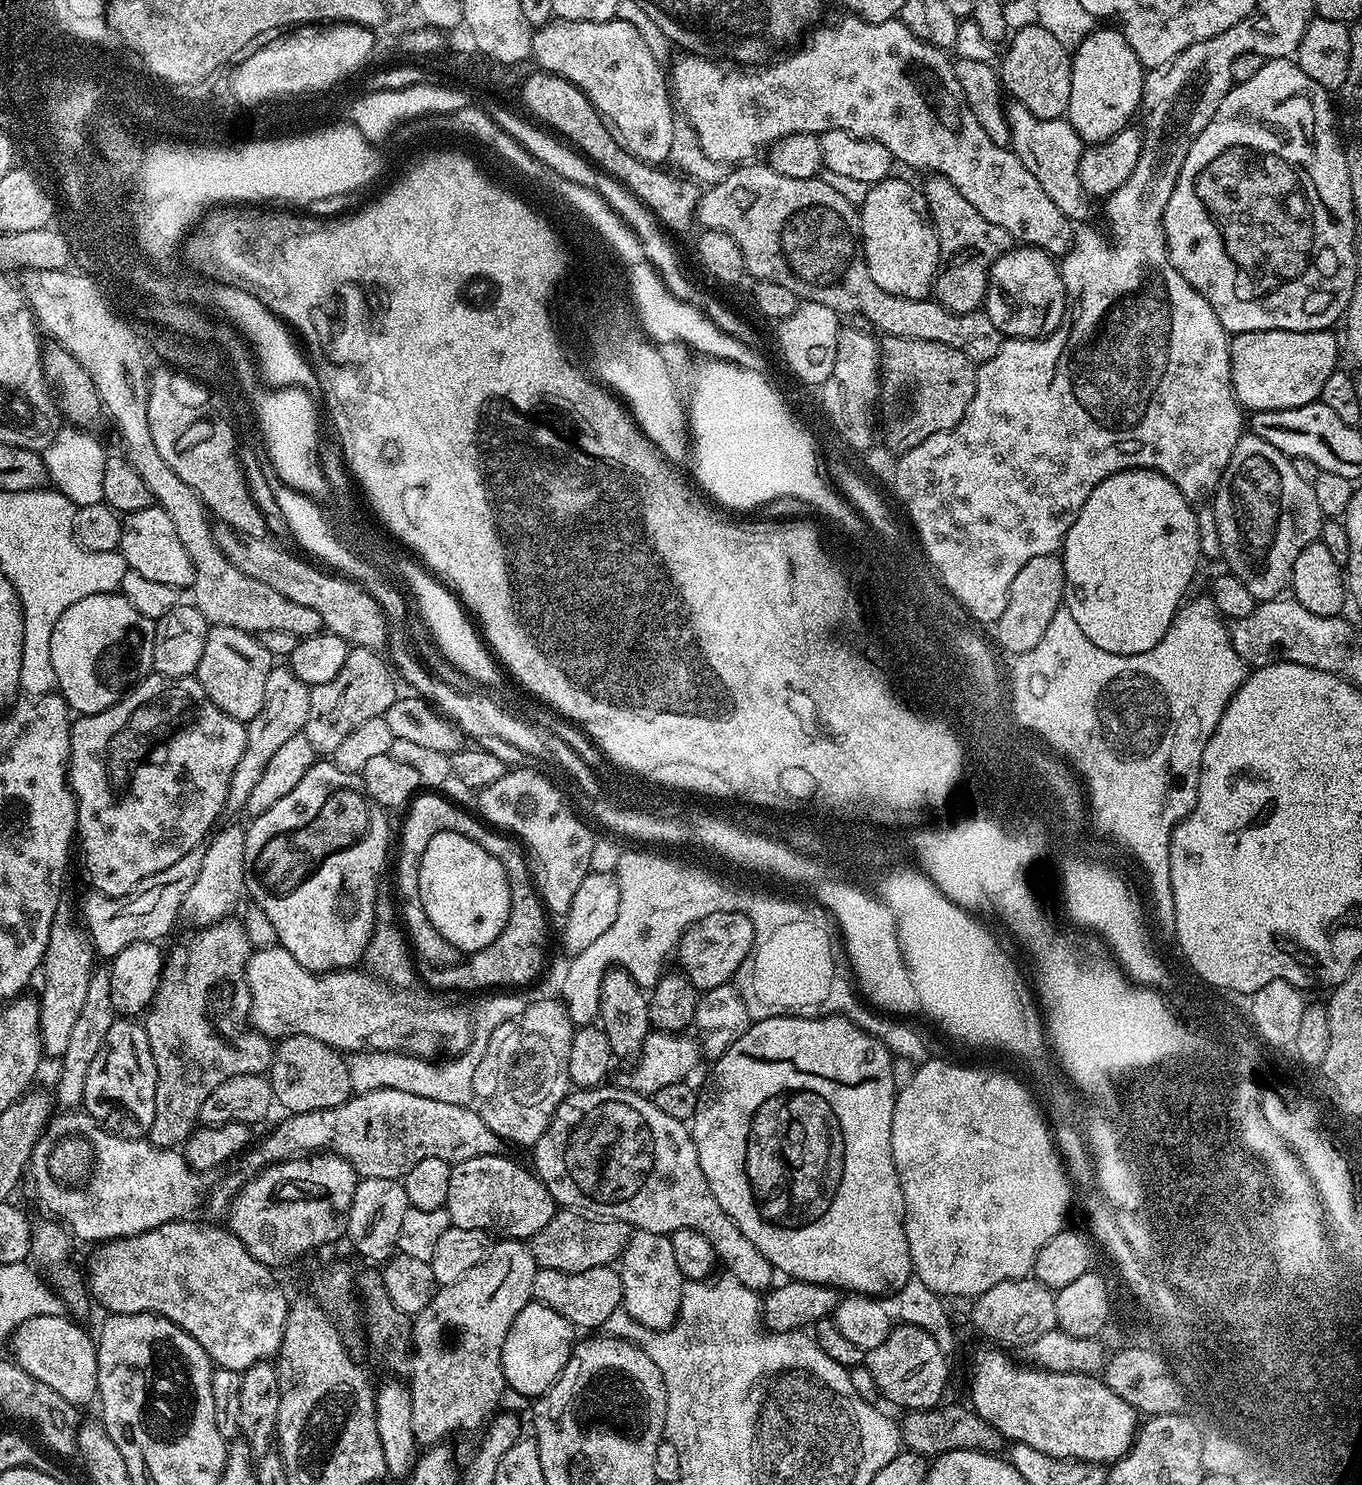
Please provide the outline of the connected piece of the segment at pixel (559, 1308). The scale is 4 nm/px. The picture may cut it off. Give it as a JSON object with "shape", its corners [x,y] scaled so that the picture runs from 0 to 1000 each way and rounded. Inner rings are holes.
{"shape":[[[449,853],[427,857],[410,857],[406,854],[394,854],[391,874],[393,877],[404,879],[404,882],[413,885],[413,888],[418,889],[424,895],[441,896],[443,895],[445,888],[448,888],[448,885],[456,883],[457,866],[454,856]]]}

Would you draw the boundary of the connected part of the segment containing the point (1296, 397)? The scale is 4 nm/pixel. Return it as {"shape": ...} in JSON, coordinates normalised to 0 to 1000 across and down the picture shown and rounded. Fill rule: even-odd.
{"shape":[[[924,222],[923,224],[909,224],[904,227],[903,229],[903,249],[905,250],[905,262],[907,266],[907,270],[910,272],[911,275],[919,276],[919,277],[929,277],[930,276],[947,276],[948,275],[952,275],[953,273],[959,273],[960,272],[967,271],[971,265],[971,260],[974,260],[974,255],[977,255],[977,252],[982,250],[982,246],[981,245],[984,242],[984,234],[985,237],[985,232],[981,230],[980,223],[973,222],[971,224],[951,224],[950,222]]]}

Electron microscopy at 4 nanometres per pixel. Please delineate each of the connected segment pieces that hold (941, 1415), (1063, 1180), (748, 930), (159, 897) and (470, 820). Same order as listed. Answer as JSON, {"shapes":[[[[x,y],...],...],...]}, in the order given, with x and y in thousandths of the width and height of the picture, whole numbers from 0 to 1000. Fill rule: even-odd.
{"shapes":[[[[705,945],[687,946],[686,948],[669,949],[660,957],[662,972],[679,982],[686,982],[698,976],[715,976],[729,979],[736,977],[737,967],[721,956],[712,947]]],[[[682,712],[675,717],[668,729],[665,729],[665,731],[659,735],[655,754],[655,779],[664,805],[664,828],[665,836],[668,839],[670,856],[691,874],[716,874],[727,869],[727,866],[733,866],[733,863],[753,861],[758,856],[762,842],[765,842],[765,839],[768,839],[768,836],[771,836],[771,834],[774,834],[774,831],[777,831],[782,826],[781,821],[784,819],[784,813],[788,813],[789,811],[788,798],[782,789],[780,780],[773,770],[773,764],[768,758],[764,757],[764,754],[761,754],[762,743],[758,736],[754,735],[747,727],[737,727],[737,725],[728,725],[725,722],[718,722],[715,718],[705,716],[708,715]]],[[[537,615],[537,617],[521,615],[521,618],[515,618],[509,623],[498,634],[499,649],[506,661],[512,667],[530,664],[540,658],[542,651],[551,642],[554,634],[554,624],[551,617],[548,615]]],[[[145,572],[137,575],[137,578],[131,578],[128,583],[116,586],[116,589],[107,591],[92,603],[65,602],[62,609],[57,611],[57,617],[62,619],[61,624],[68,634],[70,643],[81,645],[98,634],[120,634],[120,630],[128,624],[129,619],[133,619],[137,602],[140,602],[140,597],[142,597],[142,591],[145,591],[145,586],[148,586],[149,577],[149,573]]],[[[317,532],[312,533],[311,535],[306,535],[299,542],[300,547],[297,549],[297,558],[294,560],[294,577],[289,580],[289,585],[294,587],[307,587],[310,575],[313,570],[316,570],[316,564],[319,564],[319,562],[322,560],[339,562],[351,567],[351,570],[354,570],[357,575],[363,575],[363,578],[369,580],[374,597],[374,615],[369,629],[366,629],[366,632],[370,630],[370,637],[374,637],[374,660],[380,661],[373,661],[373,667],[387,664],[399,653],[399,646],[402,644],[404,617],[392,595],[391,588],[390,587],[388,588],[388,582],[385,580],[385,572],[375,562],[359,556],[349,549],[347,550],[345,547],[340,547],[336,542],[331,541],[327,537],[323,536],[326,535],[321,535]]]]}

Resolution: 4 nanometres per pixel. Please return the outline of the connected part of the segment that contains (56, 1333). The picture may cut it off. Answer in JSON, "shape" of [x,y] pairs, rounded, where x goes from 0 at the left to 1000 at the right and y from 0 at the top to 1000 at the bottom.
{"shape":[[[28,886],[16,890],[10,896],[12,901],[11,918],[19,925],[34,931],[37,936],[43,936],[48,944],[54,947],[65,945],[71,942],[72,914],[70,914],[70,902],[65,900],[55,888],[46,887]]]}

